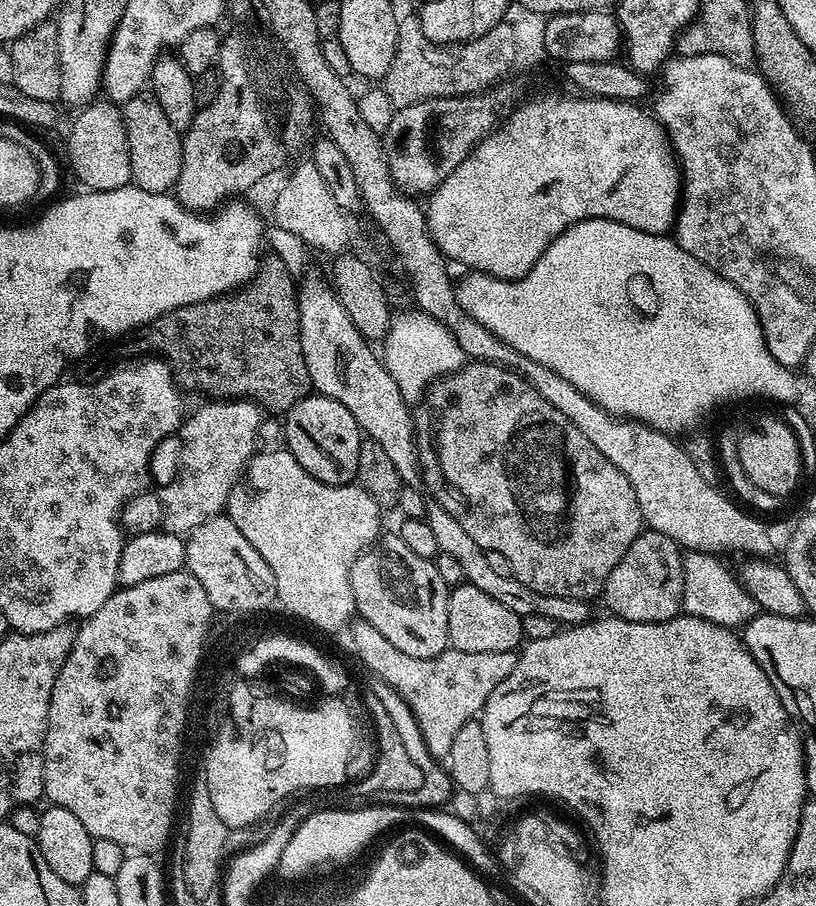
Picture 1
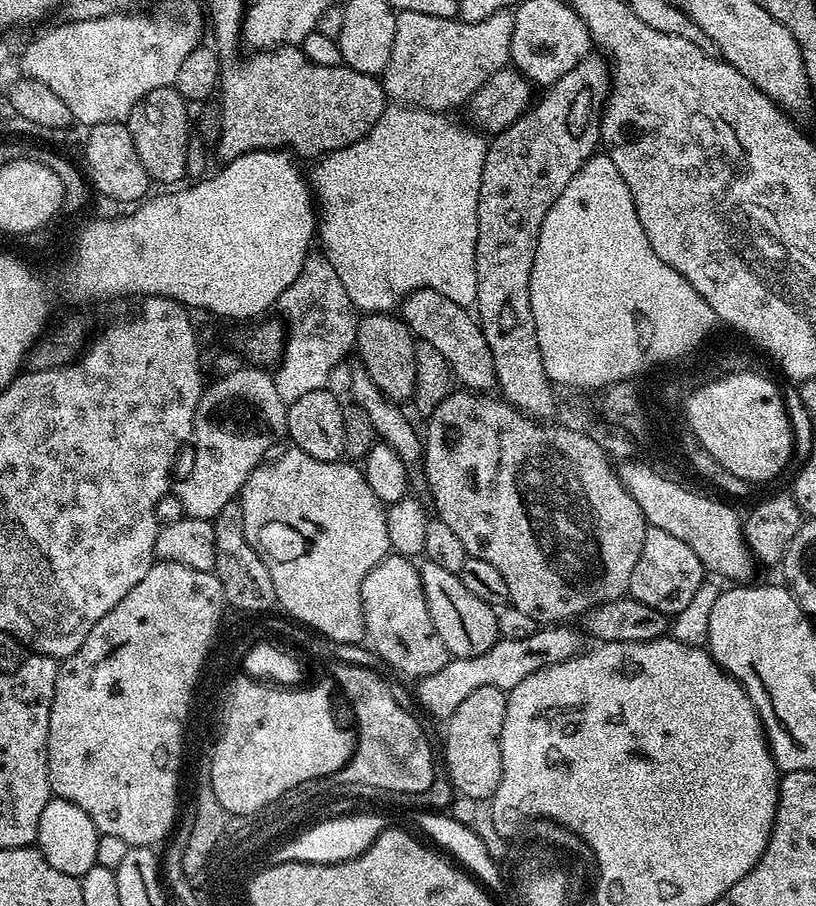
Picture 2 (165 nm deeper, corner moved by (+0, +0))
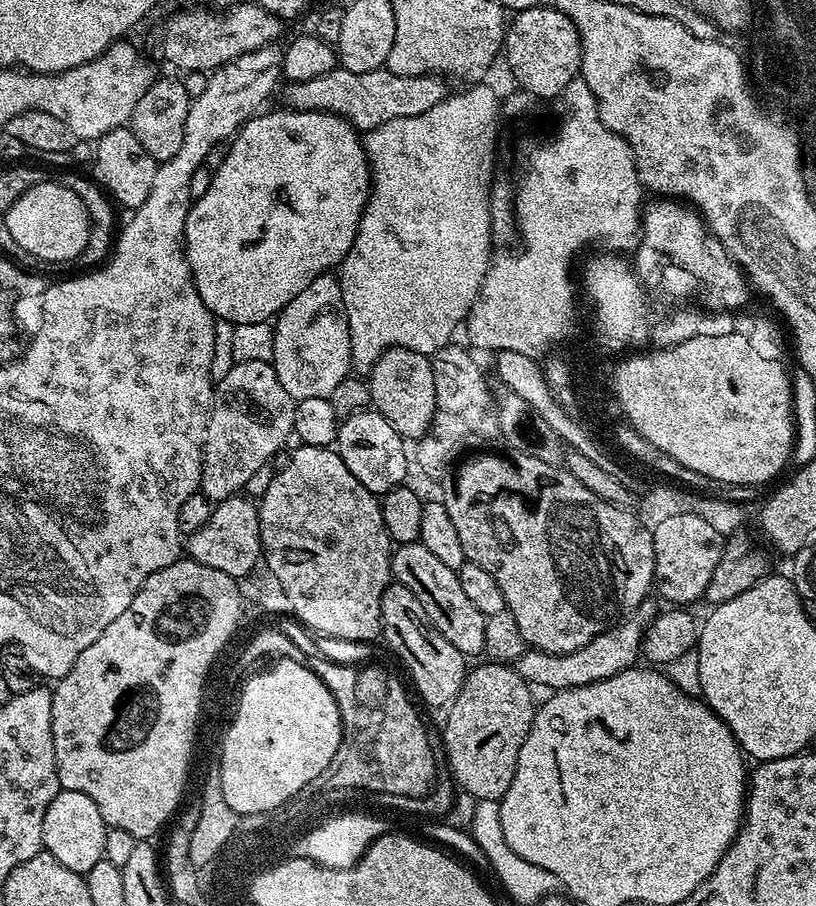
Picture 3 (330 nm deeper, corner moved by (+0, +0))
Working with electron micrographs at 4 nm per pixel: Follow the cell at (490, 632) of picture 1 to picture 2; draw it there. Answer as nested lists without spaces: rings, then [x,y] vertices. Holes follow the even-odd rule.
[[[424,560],[419,570],[422,590],[426,594],[426,610],[430,610],[430,622],[434,622],[434,630],[438,638],[442,638],[442,646],[446,646],[449,657],[461,660],[486,654],[490,646],[500,639],[497,609],[470,594],[470,590],[462,586],[457,573],[442,570],[442,566],[434,566],[434,562],[429,560]]]

